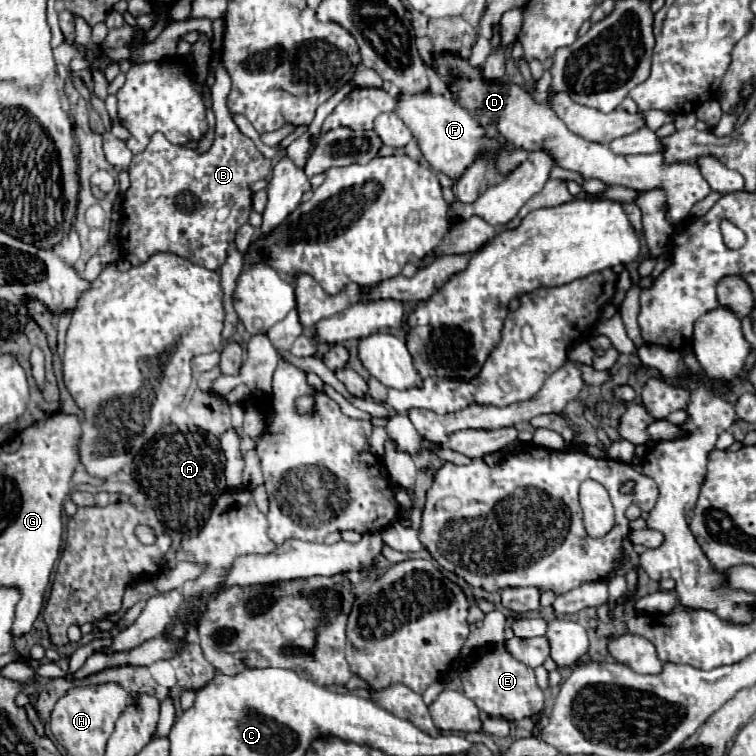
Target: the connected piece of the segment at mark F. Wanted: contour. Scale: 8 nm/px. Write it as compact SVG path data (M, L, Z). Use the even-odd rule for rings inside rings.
M421 92L417 96L401 94L395 112L401 116L401 120L405 120L413 136L417 136L419 148L431 168L447 174L451 180L459 180L479 156L493 158L495 172L503 176L509 176L509 172L513 172L527 158L525 150L507 148L507 144L495 140L479 120L475 120L463 106L459 106L459 102L453 102L447 96L435 96L431 92Z

